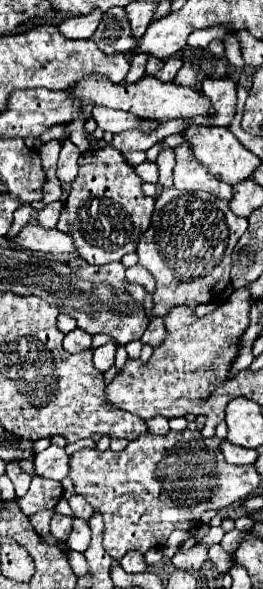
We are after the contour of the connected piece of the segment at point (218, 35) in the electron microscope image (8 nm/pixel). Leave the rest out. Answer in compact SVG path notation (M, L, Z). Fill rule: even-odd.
M206 29L206 31L194 31L188 37L188 45L190 47L208 47L208 43L212 39L224 39L230 33L230 29Z

